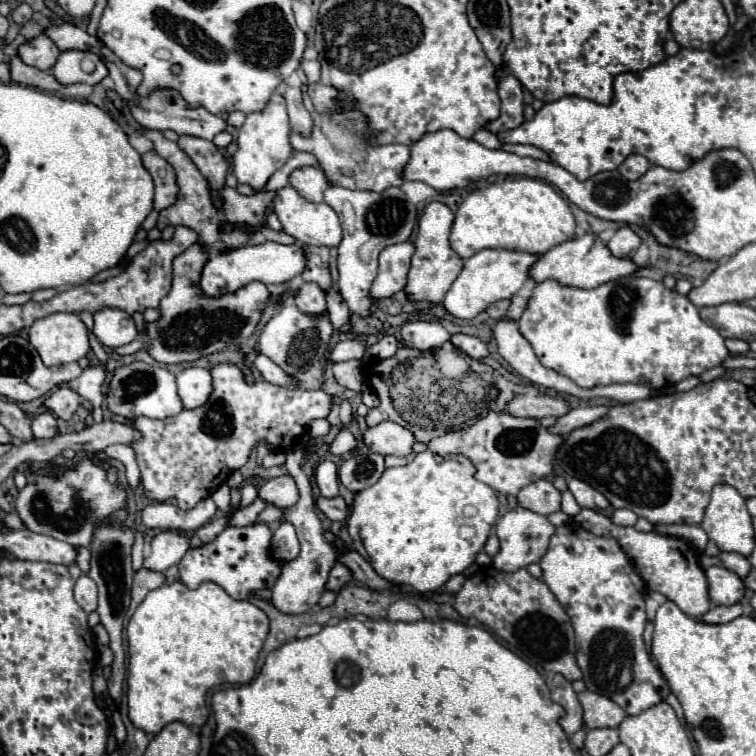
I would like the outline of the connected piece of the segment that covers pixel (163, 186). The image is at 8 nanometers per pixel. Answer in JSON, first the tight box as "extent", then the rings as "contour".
{"extent":[142,152,178,210],"contour":[[[146,152],[142,156],[144,168],[150,172],[152,180],[154,180],[154,208],[162,210],[174,204],[176,196],[178,196],[178,186],[176,186],[176,174],[172,170],[172,166],[160,158],[154,152]]]}

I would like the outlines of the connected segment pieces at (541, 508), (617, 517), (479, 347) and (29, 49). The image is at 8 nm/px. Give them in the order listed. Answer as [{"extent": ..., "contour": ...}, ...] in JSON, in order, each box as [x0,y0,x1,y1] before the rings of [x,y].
[{"extent":[518,478,560,516],"contour":[[[544,478],[544,480],[524,486],[518,494],[518,504],[536,514],[548,516],[560,510],[560,492],[554,488],[550,480]]]},{"extent":[612,510,638,526],"contour":[[[614,510],[612,514],[612,522],[618,526],[634,526],[638,520],[638,516],[632,510]]]},{"extent":[450,334,488,360],"contour":[[[454,334],[454,336],[450,338],[450,342],[452,342],[458,350],[462,350],[466,356],[470,356],[470,358],[474,358],[474,360],[482,360],[482,358],[488,356],[486,344],[484,344],[480,338],[476,338],[476,336]]]},{"extent":[18,34,60,72],"contour":[[[38,34],[32,42],[22,44],[18,50],[18,56],[22,62],[26,62],[28,66],[34,66],[38,70],[46,70],[46,72],[52,70],[58,54],[60,54],[60,50],[46,34]]]}]

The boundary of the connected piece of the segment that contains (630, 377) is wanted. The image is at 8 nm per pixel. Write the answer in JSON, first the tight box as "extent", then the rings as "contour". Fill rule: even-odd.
{"extent":[518,276,730,390],"contour":[[[624,276],[592,290],[570,288],[556,280],[546,280],[534,288],[518,326],[546,368],[568,376],[582,388],[634,382],[658,390],[662,386],[674,386],[684,378],[700,376],[702,372],[720,366],[730,356],[720,332],[698,316],[698,308],[686,296],[668,290],[662,282],[650,278]]]}

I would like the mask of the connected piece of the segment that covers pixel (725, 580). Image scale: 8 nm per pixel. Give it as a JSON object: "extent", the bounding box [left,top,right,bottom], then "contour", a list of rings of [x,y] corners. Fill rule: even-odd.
{"extent":[706,566,740,606],"contour":[[[712,566],[706,570],[708,596],[714,604],[732,606],[740,602],[740,578],[722,566]]]}

